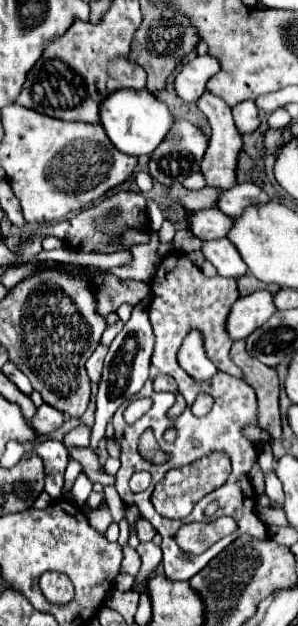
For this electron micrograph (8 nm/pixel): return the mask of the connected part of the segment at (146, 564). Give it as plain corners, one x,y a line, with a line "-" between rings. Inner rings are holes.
151,541
149,543
139,543
137,547
137,553
141,557
141,571
137,575
137,583
145,583
147,577
157,569
157,565
161,563
161,549
157,545
153,545

